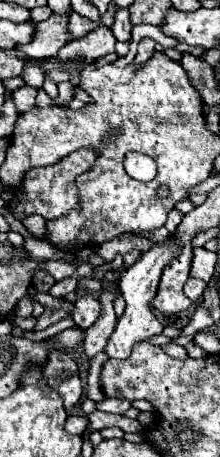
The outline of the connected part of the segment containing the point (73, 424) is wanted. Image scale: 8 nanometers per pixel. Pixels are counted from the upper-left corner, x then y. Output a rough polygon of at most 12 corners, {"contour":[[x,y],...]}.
{"contour":[[68,416],[66,430],[82,436],[88,420],[84,416]]}

